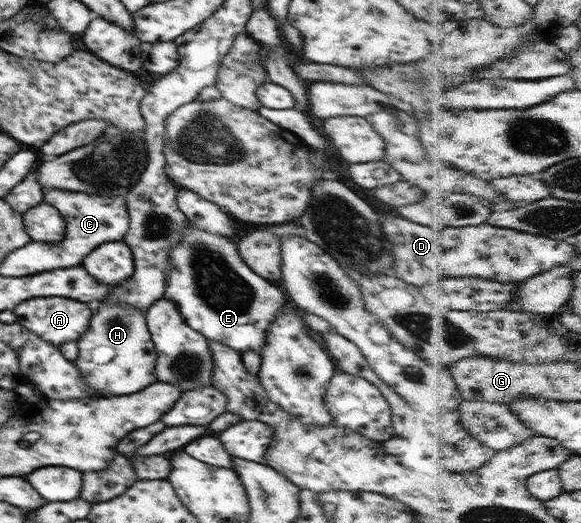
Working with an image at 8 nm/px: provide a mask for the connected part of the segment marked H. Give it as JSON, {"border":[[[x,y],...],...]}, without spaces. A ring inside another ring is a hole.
{"border":[[[99,305],[87,331],[77,340],[78,356],[74,364],[82,380],[101,395],[129,395],[155,383],[157,352],[148,330],[145,312],[117,305]]]}

